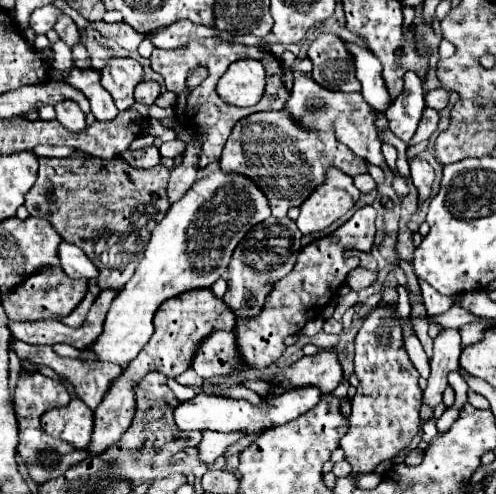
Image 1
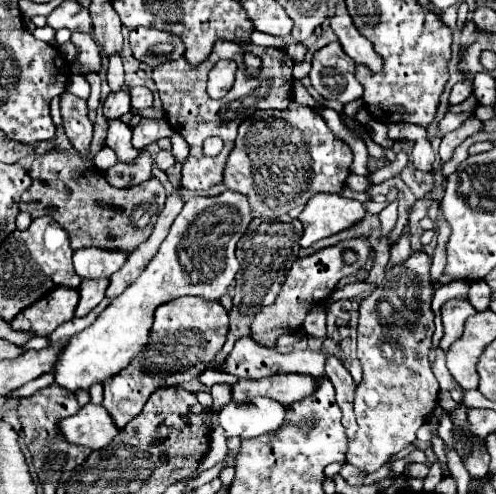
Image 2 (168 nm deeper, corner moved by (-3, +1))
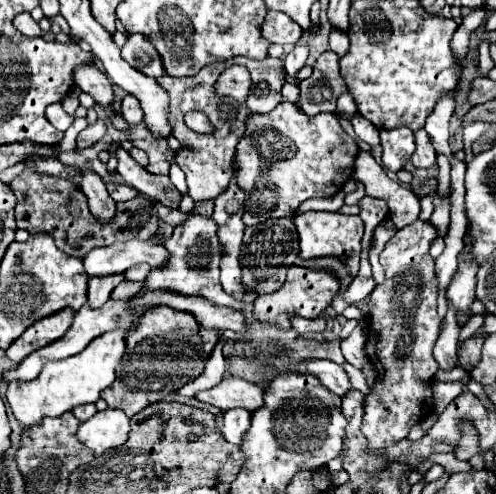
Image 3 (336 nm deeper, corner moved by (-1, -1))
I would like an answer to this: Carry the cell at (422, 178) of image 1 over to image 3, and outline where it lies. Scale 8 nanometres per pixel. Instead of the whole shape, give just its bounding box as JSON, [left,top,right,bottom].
[411,129,437,169]

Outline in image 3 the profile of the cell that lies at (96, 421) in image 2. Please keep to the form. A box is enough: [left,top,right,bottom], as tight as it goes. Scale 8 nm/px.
[77,409,129,455]

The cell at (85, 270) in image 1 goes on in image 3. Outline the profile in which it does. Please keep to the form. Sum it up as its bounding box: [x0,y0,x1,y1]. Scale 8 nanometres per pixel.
[83,241,165,277]

